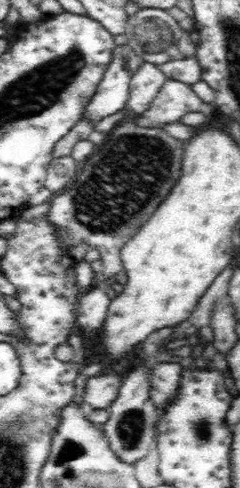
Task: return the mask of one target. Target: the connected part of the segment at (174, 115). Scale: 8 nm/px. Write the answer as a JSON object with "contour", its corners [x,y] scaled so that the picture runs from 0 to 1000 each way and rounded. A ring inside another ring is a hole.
{"contour":[[[700,160],[671,178],[638,213],[588,234],[596,256],[646,260],[738,250],[779,230],[838,230],[854,238],[888,232],[888,217],[846,207],[808,189],[800,172]]]}

